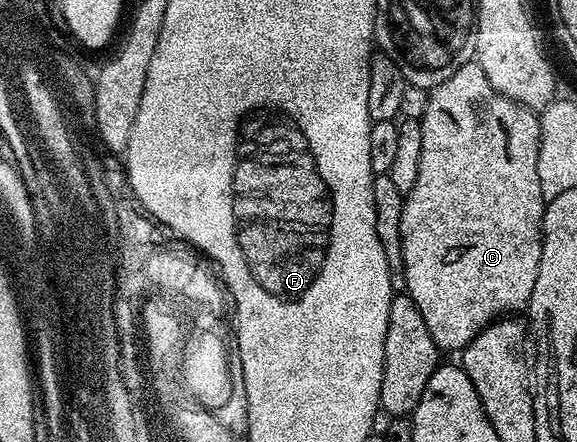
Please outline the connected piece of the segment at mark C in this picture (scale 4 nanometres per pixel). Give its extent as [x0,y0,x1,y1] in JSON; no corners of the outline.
[400,61,546,353]

